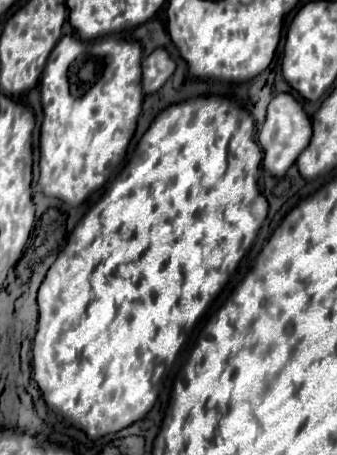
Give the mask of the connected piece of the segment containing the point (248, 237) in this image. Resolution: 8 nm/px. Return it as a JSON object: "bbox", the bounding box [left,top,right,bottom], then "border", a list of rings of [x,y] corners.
{"bbox":[33,97,267,439],"border":[[[195,97],[179,105],[171,105],[165,109],[153,125],[147,129],[147,133],[141,137],[135,155],[131,159],[135,165],[127,165],[105,191],[101,201],[79,221],[75,231],[71,233],[65,249],[59,253],[55,263],[49,267],[41,287],[37,294],[39,308],[38,329],[33,339],[33,379],[39,385],[43,399],[47,407],[55,413],[65,415],[73,421],[73,425],[87,433],[91,439],[99,439],[107,435],[107,419],[109,419],[109,433],[117,433],[141,417],[153,407],[157,399],[157,389],[151,383],[153,369],[157,365],[173,365],[177,353],[181,351],[183,343],[187,341],[189,333],[193,331],[199,317],[205,313],[205,309],[213,303],[213,299],[219,295],[219,291],[225,287],[227,279],[237,269],[243,255],[253,245],[261,223],[267,217],[267,201],[259,189],[259,165],[261,165],[261,149],[255,141],[255,121],[249,111],[241,109],[239,105],[223,99],[223,97]]]}

